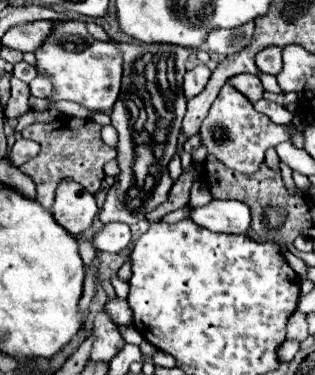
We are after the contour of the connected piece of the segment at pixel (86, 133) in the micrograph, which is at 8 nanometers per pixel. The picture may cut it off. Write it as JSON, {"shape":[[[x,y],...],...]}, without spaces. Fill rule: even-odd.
{"shape":[[[60,116],[52,122],[36,122],[22,130],[22,136],[26,140],[36,140],[42,146],[40,154],[36,158],[28,160],[20,170],[34,180],[36,192],[38,192],[38,202],[46,210],[52,208],[54,190],[62,178],[72,178],[74,182],[82,184],[90,194],[96,194],[96,190],[100,188],[100,182],[106,176],[102,166],[108,160],[116,158],[116,150],[102,142],[100,130],[102,130],[102,126],[96,124],[94,120],[82,120],[82,118],[70,118],[70,116]]]}

